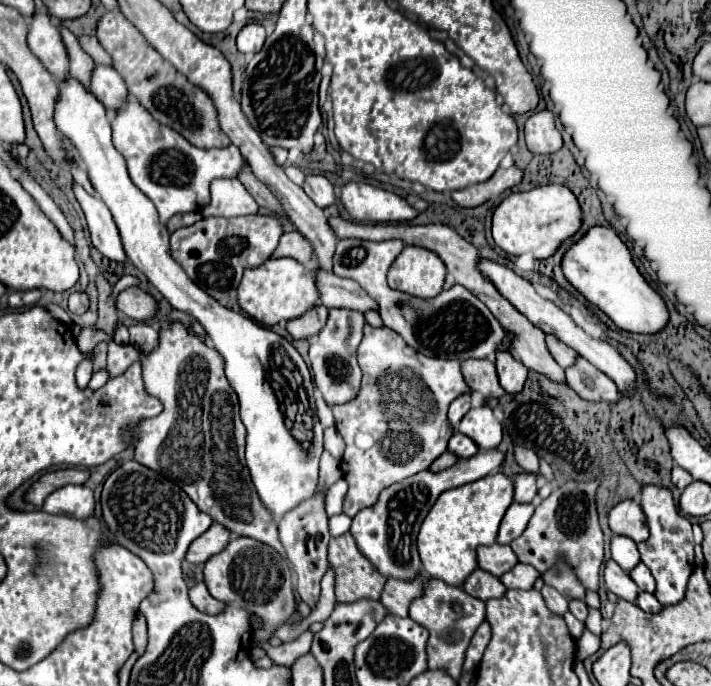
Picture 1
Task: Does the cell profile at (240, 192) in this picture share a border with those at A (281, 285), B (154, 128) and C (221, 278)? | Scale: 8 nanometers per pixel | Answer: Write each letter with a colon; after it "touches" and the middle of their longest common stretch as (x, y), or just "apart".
A: apart
B: touches (210, 191)
C: touches (231, 217)

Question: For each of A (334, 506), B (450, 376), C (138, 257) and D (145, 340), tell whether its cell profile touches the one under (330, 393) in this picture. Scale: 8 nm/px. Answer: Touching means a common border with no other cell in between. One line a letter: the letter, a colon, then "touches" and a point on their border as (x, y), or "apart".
A: apart
B: touches (359, 367)
C: touches (312, 380)
D: apart

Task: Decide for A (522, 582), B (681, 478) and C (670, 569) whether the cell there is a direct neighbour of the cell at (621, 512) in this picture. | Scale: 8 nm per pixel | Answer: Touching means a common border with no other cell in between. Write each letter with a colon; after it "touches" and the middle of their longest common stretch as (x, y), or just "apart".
A: apart
B: apart
C: touches (645, 521)

